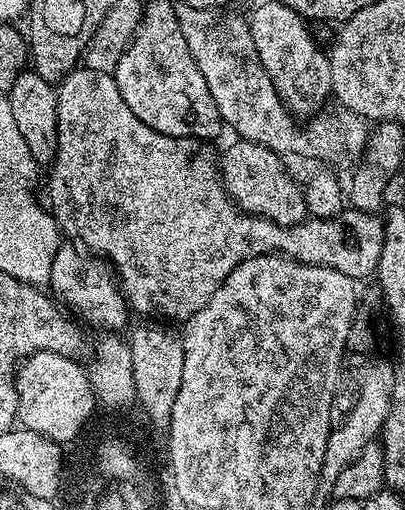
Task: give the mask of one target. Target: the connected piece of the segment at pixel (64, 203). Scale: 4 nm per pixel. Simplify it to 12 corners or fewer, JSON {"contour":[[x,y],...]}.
{"contour":[[113,74],[57,83],[50,215],[131,311],[191,318],[241,262],[355,280],[381,213],[243,214],[213,145]]}

